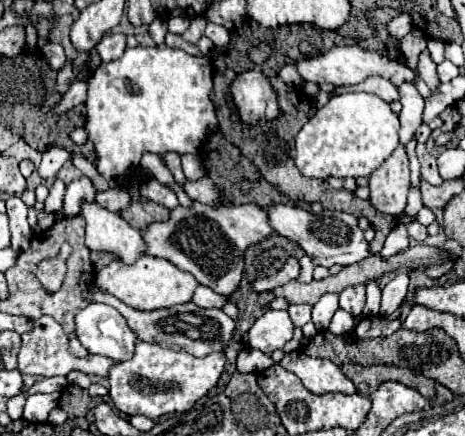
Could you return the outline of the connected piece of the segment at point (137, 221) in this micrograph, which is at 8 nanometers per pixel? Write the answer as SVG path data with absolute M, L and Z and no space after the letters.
M142 199L142 201L130 201L130 207L120 211L120 215L128 221L128 225L142 231L144 227L148 227L148 223L168 219L170 211L160 203L154 203L150 199Z

